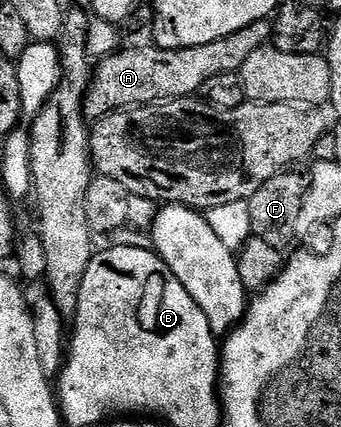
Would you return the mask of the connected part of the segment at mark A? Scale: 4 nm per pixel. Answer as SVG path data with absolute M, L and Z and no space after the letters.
M271 18L259 19L246 29L238 29L238 33L230 33L230 37L222 37L218 41L210 41L210 45L198 45L186 49L170 49L164 51L155 45L136 47L133 51L121 49L113 55L95 64L88 91L84 94L84 113L89 120L104 119L116 111L127 111L130 107L146 107L154 103L167 103L170 99L187 99L195 96L206 81L219 75L231 75L239 72L242 66L256 50L269 46L272 41Z

